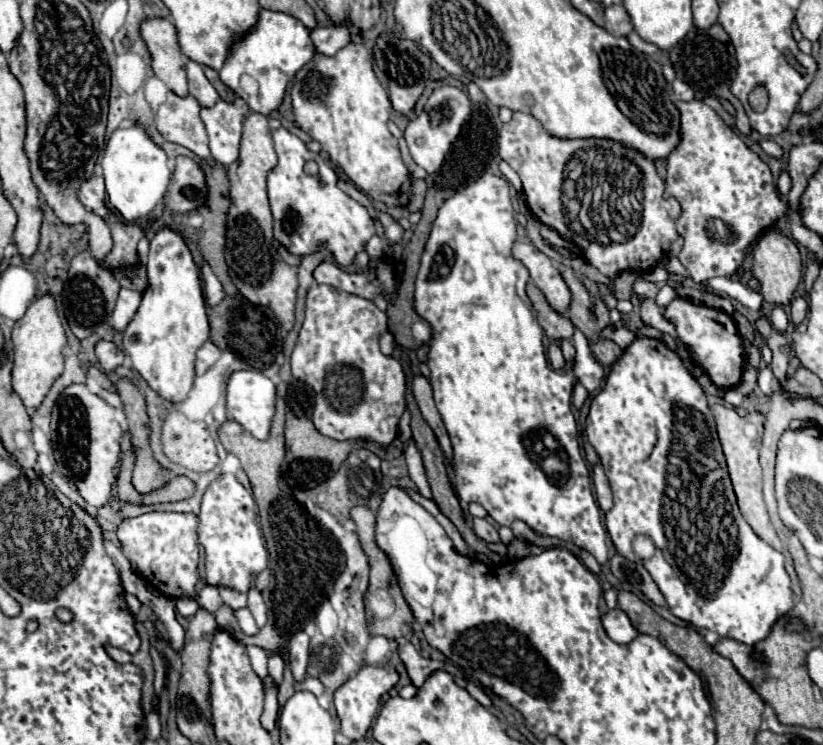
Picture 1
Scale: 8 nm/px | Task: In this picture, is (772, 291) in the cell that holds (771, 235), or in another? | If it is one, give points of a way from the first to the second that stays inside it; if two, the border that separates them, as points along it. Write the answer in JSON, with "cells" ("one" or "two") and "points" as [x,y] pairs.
{"cells":"one","points":[[769,262]]}

